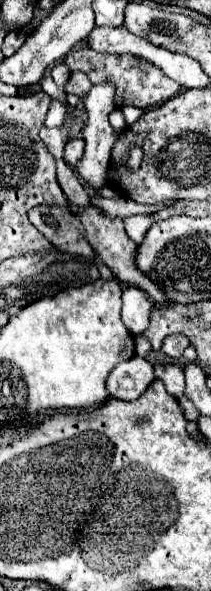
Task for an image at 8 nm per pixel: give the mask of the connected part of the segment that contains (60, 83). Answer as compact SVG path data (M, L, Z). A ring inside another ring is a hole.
M57 63L53 69L51 69L51 77L55 79L57 87L65 87L67 79L69 79L69 69L63 65L63 63Z

